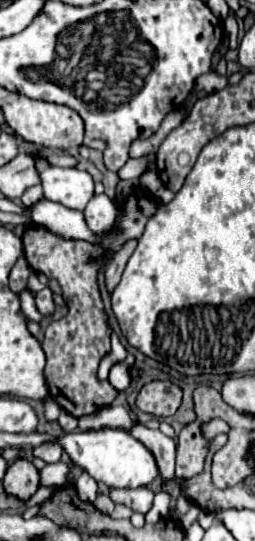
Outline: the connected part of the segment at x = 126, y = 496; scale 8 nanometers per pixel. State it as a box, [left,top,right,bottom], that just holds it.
[111,487,153,513]

